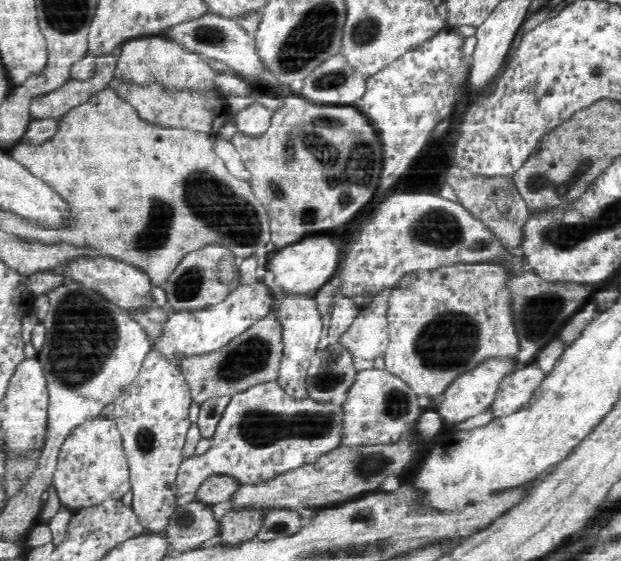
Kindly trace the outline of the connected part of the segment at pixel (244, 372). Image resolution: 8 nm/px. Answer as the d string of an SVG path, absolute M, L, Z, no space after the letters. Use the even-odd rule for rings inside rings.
M272 314L262 323L256 324L254 328L250 328L250 331L238 337L222 351L212 353L207 357L176 353L174 361L184 373L194 404L202 406L210 398L220 396L233 398L262 384L278 383L280 364L283 363L284 344L283 330L276 316Z

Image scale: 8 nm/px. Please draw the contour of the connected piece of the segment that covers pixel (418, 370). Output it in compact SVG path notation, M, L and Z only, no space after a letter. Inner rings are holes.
M504 259L489 260L487 263L478 264L455 264L454 266L442 267L436 270L412 272L412 275L406 276L399 287L390 291L388 299L387 323L389 326L389 346L384 354L385 370L389 373L399 376L409 387L419 396L426 395L433 398L442 394L452 386L456 378L465 372L476 368L481 362L484 362L491 356L516 356L520 351L521 343L519 340L519 332L516 331L515 320L515 297L512 293L511 282L516 278L517 273L514 272L508 263L504 263Z

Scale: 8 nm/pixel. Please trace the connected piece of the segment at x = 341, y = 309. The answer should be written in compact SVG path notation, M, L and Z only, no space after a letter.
M339 297L331 315L328 317L330 322L326 327L319 350L326 351L332 346L338 345L342 339L342 334L348 332L356 318L360 317L363 309L355 300Z

